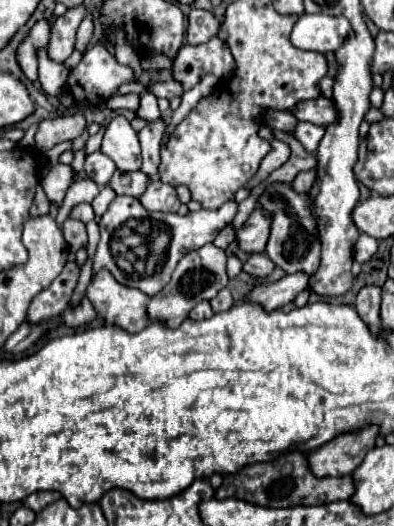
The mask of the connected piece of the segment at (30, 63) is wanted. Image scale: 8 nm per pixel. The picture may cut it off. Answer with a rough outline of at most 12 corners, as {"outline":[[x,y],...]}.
{"outline":[[33,31],[17,47],[17,63],[29,81],[37,81],[37,49],[47,45]]}

